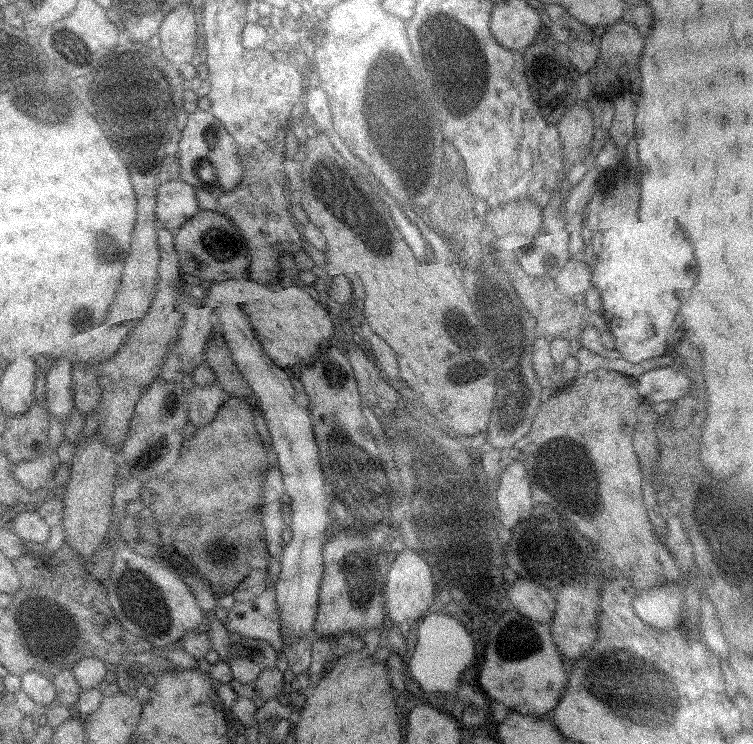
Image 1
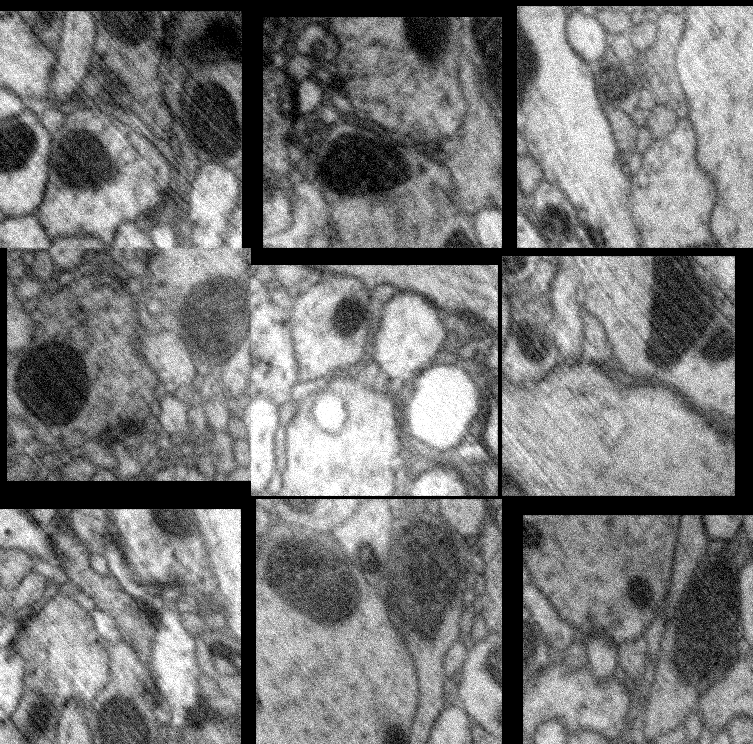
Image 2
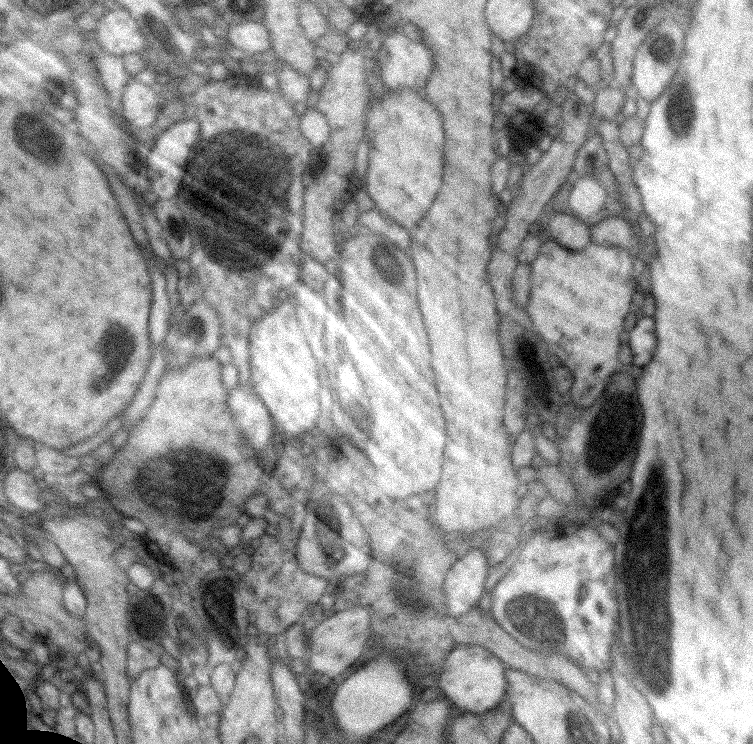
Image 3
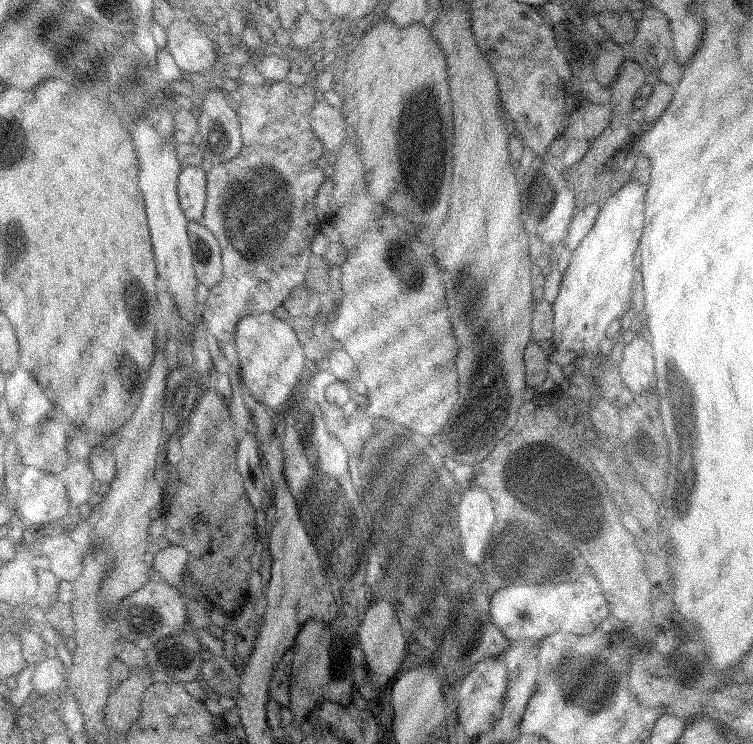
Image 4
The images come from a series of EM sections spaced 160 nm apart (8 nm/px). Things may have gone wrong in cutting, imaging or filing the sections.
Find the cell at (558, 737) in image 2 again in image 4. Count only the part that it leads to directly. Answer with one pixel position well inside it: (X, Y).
(25, 400)

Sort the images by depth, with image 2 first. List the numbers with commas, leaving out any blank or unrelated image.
2, 1, 4, 3

